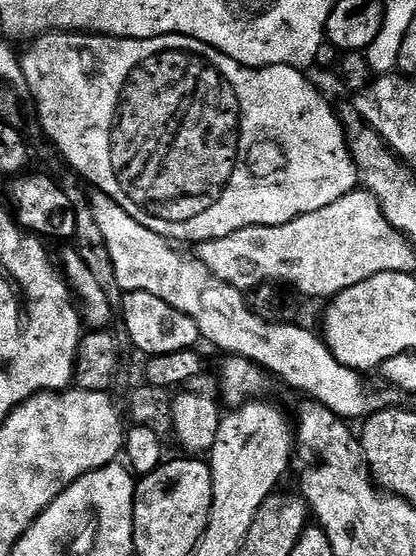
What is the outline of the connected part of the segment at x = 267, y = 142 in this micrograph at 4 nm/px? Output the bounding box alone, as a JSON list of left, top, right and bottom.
[20,33,348,245]

